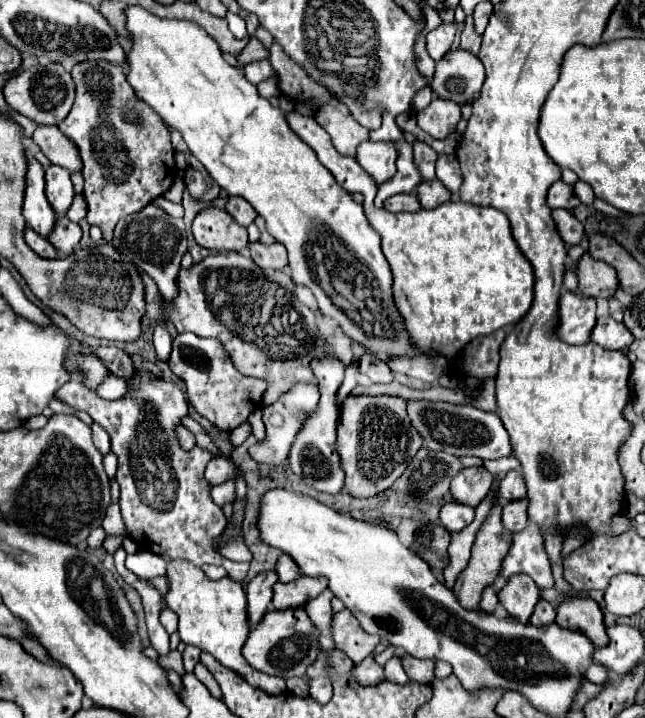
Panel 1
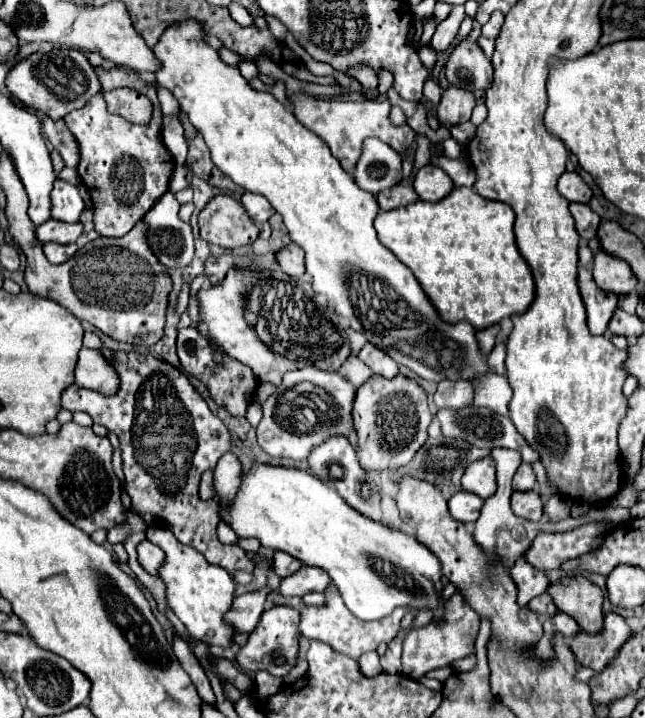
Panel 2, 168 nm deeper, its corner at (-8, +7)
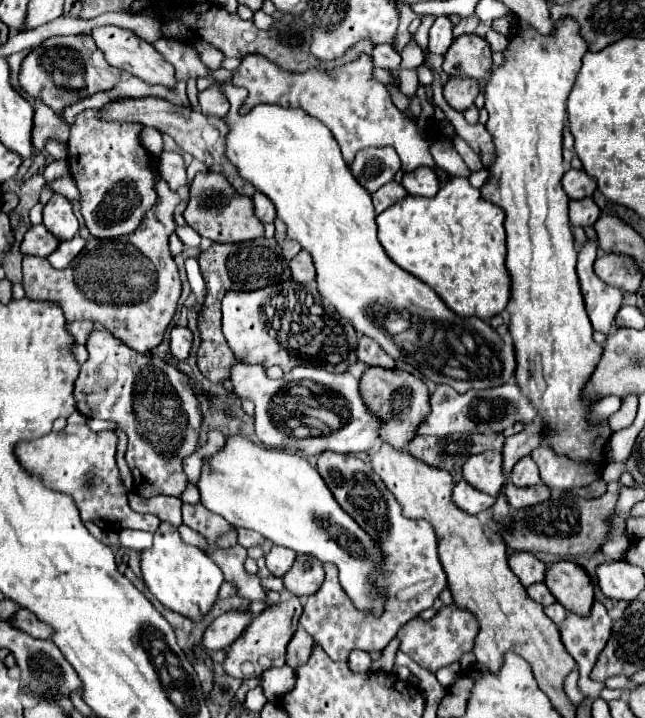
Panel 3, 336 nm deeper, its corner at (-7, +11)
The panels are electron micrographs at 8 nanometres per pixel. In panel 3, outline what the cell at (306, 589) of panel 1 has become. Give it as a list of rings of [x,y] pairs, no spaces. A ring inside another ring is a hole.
[[[298,555],[292,569],[284,575],[284,587],[296,597],[308,597],[320,589],[324,581],[322,563],[316,557]]]

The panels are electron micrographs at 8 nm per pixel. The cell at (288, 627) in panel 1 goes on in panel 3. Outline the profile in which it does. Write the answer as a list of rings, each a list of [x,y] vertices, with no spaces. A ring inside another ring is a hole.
[[[294,595],[280,601],[278,605],[266,607],[258,617],[254,617],[248,623],[240,639],[236,639],[230,645],[226,659],[222,663],[224,671],[236,679],[252,679],[252,677],[260,677],[270,667],[282,667],[286,663],[286,645],[298,627],[300,613],[302,613],[302,605],[300,599]]]

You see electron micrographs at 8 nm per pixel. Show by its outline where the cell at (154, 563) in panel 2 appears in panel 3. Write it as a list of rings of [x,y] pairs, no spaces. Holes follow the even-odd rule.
[[[122,529],[118,533],[120,537],[120,545],[126,547],[126,549],[136,549],[136,551],[142,551],[142,549],[148,549],[152,545],[152,533],[146,533],[146,531],[134,531],[134,529]]]

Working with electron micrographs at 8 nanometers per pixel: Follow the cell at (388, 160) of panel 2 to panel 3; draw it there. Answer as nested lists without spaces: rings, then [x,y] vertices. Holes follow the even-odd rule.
[[[392,147],[362,149],[360,153],[356,153],[356,159],[350,165],[354,179],[368,193],[374,193],[376,189],[392,181],[398,169],[400,169],[400,159]]]

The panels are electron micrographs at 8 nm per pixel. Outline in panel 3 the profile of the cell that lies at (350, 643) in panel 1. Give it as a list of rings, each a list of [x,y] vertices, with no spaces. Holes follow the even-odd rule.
[[[324,451],[318,457],[318,473],[336,497],[338,505],[380,545],[384,557],[380,585],[384,585],[388,601],[384,603],[382,615],[376,617],[372,613],[360,613],[360,609],[352,605],[350,597],[344,593],[344,589],[340,589],[338,569],[334,565],[324,565],[326,579],[322,587],[318,593],[306,599],[300,625],[312,635],[316,645],[328,653],[330,659],[348,661],[348,653],[352,649],[362,649],[368,653],[382,651],[404,623],[432,607],[446,587],[446,573],[436,553],[436,533],[432,525],[424,519],[404,517],[400,503],[368,463],[354,455]]]

